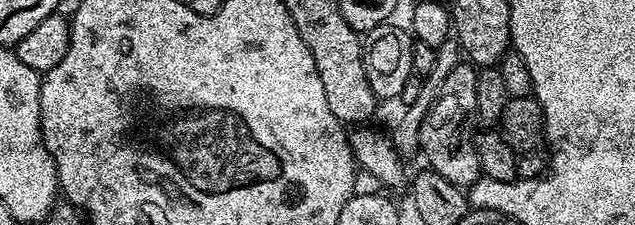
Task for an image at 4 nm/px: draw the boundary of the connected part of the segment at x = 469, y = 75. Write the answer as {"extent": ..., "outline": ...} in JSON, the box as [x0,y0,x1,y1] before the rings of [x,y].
{"extent":[419,63,482,187],"outline":[[[461,63],[454,67],[426,111],[420,127],[419,148],[424,151],[425,159],[432,164],[429,165],[431,172],[461,187],[471,187],[482,175],[475,144],[464,134],[464,124],[468,117],[470,121],[470,114],[475,107],[477,74],[477,66],[471,63]]]}

